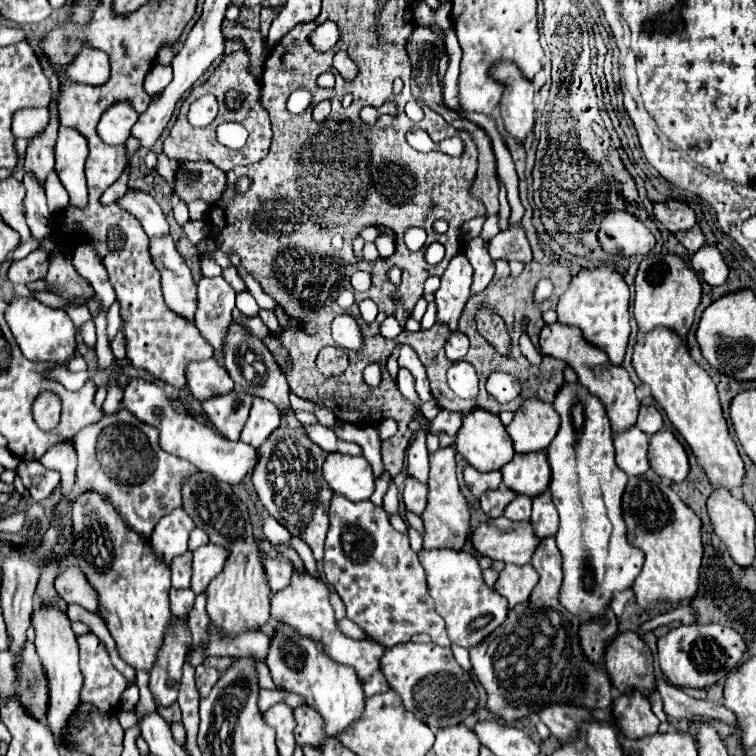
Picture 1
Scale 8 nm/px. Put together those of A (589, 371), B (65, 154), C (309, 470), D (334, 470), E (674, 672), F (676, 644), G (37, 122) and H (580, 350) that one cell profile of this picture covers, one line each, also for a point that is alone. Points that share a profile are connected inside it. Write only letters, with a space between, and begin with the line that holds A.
A H
B
C
D
E F
G

